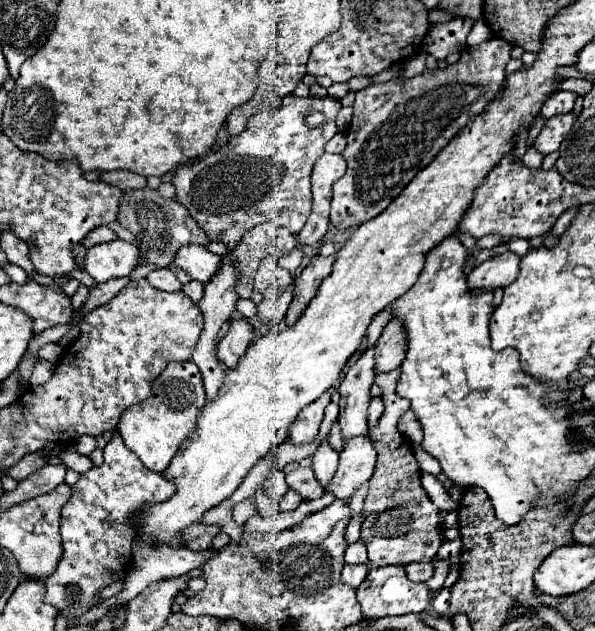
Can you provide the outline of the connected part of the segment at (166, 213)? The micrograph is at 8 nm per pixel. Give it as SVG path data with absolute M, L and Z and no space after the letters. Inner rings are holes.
M146 187L146 189L134 189L124 191L120 199L120 211L116 219L122 227L132 231L134 235L140 235L142 229L142 253L146 255L148 263L168 267L174 263L174 253L184 245L208 245L206 233L198 227L194 217L186 207L182 207L176 199L164 199L158 195L158 191Z

